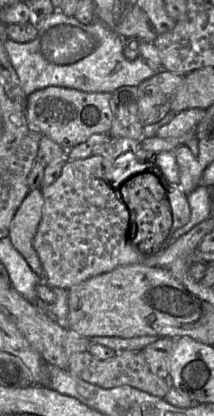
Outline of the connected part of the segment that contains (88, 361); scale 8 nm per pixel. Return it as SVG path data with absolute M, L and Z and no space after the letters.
M124 350L107 360L97 359L88 351L75 353L69 359L67 371L101 388L110 389L120 386L131 386L163 399L172 388L169 377L160 378L151 372L142 350Z

